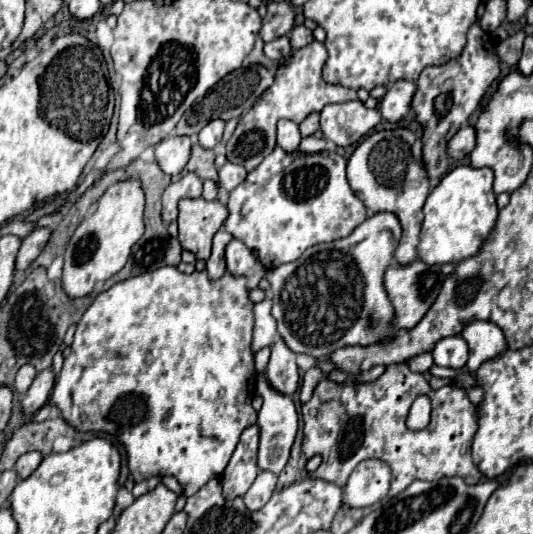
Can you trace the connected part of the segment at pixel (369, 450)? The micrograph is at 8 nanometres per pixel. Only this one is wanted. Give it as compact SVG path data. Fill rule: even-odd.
M406 364L388 366L388 370L378 380L368 384L354 382L350 386L334 386L340 388L340 400L346 404L346 414L340 418L340 432L332 452L322 456L324 462L310 476L344 486L350 472L362 460L380 458L392 470L390 498L406 490L414 480L460 476L466 484L476 484L482 478L482 472L474 466L470 456L472 436L476 432L476 406L468 400L466 390L458 386L442 386L440 390L432 390L426 378L418 372L412 372ZM420 394L428 394L432 400L430 424L424 430L408 430L406 416L412 402ZM396 418L400 418L400 424L396 424Z

